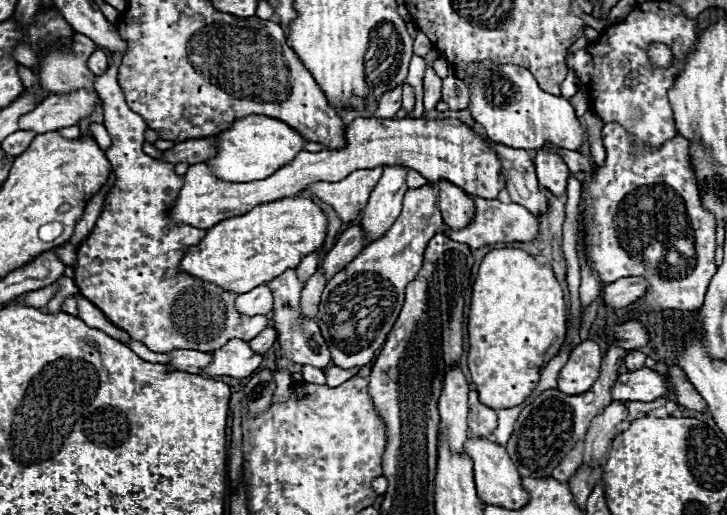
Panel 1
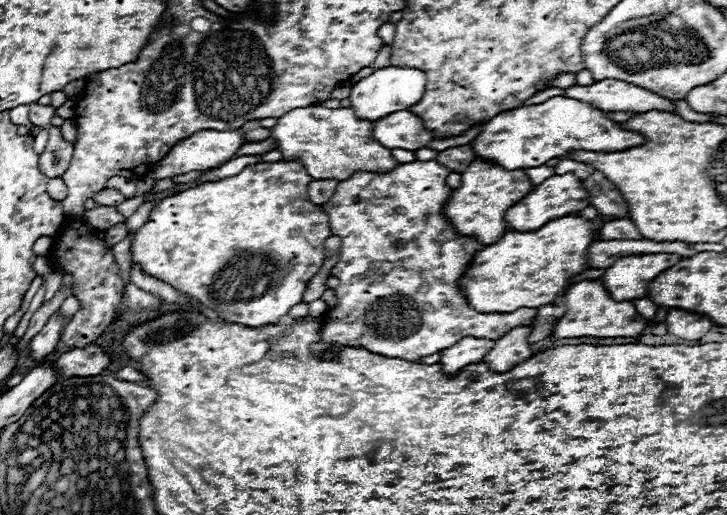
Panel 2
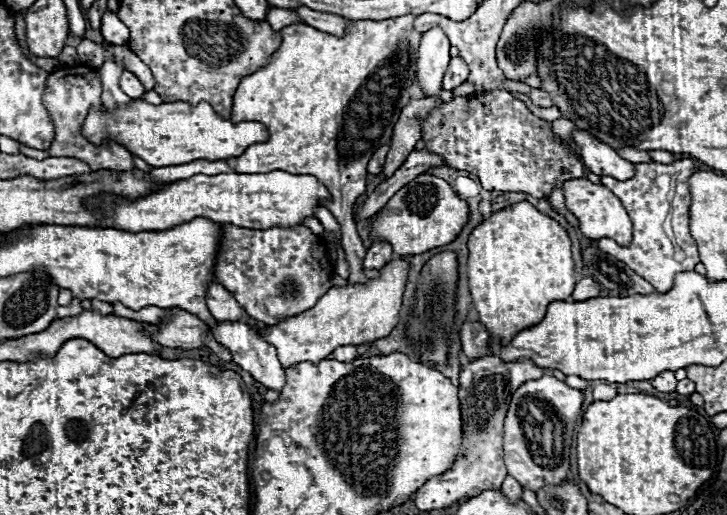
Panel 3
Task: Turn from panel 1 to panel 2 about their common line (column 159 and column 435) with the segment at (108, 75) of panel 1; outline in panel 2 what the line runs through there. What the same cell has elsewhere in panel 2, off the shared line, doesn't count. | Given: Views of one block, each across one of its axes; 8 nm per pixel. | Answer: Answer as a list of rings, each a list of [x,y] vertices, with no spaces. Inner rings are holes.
[[[408,162],[408,164],[400,164],[396,170],[388,172],[388,174],[372,174],[372,172],[356,172],[352,178],[340,182],[336,186],[336,192],[334,196],[324,204],[324,210],[328,212],[330,216],[330,230],[332,234],[340,236],[342,238],[342,248],[340,248],[340,258],[338,262],[334,264],[334,268],[330,270],[330,274],[334,278],[340,280],[340,284],[334,288],[336,292],[336,298],[338,298],[338,304],[336,308],[332,310],[326,310],[326,316],[324,318],[324,330],[322,330],[322,340],[318,344],[312,344],[312,352],[314,354],[322,354],[330,342],[336,342],[340,346],[350,346],[350,348],[364,348],[372,354],[380,354],[380,356],[388,356],[388,358],[402,358],[402,360],[408,360],[408,362],[418,362],[422,356],[430,356],[434,352],[440,352],[448,346],[452,346],[456,340],[464,338],[464,336],[480,336],[480,338],[488,338],[488,340],[498,340],[500,336],[508,334],[512,328],[516,326],[530,326],[538,314],[538,308],[518,308],[514,312],[508,312],[508,314],[482,314],[482,312],[476,312],[466,296],[462,294],[462,288],[460,288],[460,278],[462,274],[468,270],[470,262],[474,260],[476,252],[480,252],[480,248],[486,248],[482,242],[478,242],[476,236],[462,236],[454,226],[452,222],[444,216],[444,204],[448,202],[452,190],[446,186],[446,176],[450,174],[448,168],[444,168],[442,164],[436,164],[436,162]]]

